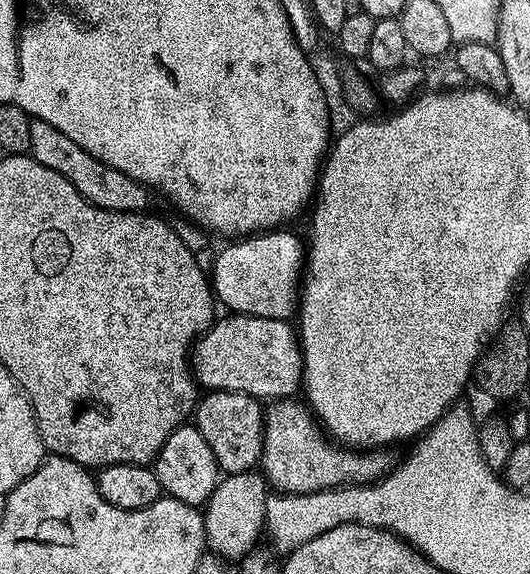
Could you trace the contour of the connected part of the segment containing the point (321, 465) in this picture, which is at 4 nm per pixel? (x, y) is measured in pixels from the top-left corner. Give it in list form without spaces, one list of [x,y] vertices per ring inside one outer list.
[[[294,401],[271,402],[264,411],[260,470],[275,492],[295,495],[348,483],[373,483],[391,470],[389,450],[355,449],[331,441],[305,402],[290,402]]]

